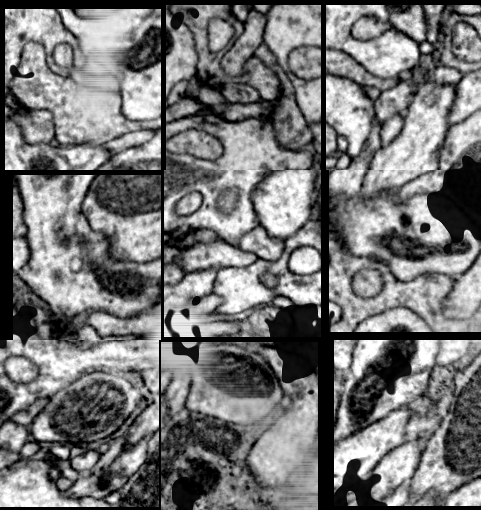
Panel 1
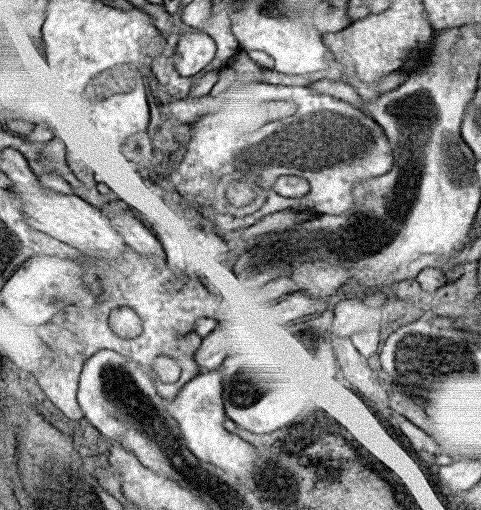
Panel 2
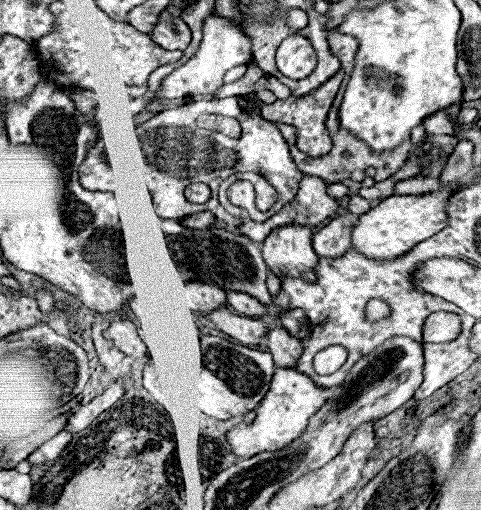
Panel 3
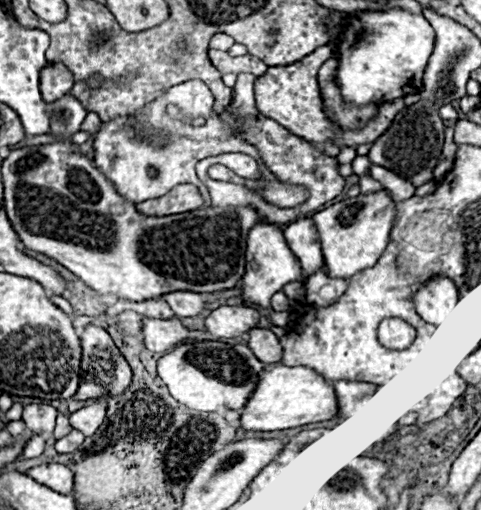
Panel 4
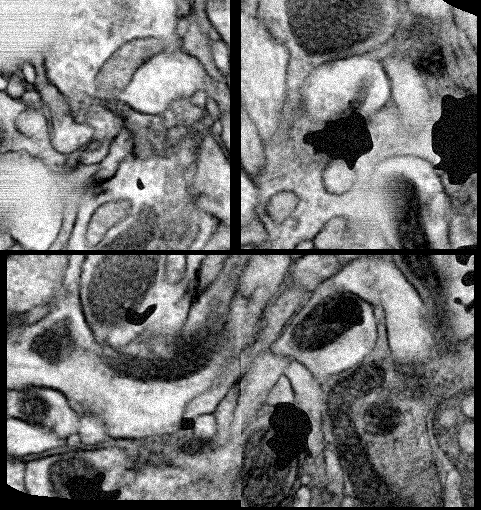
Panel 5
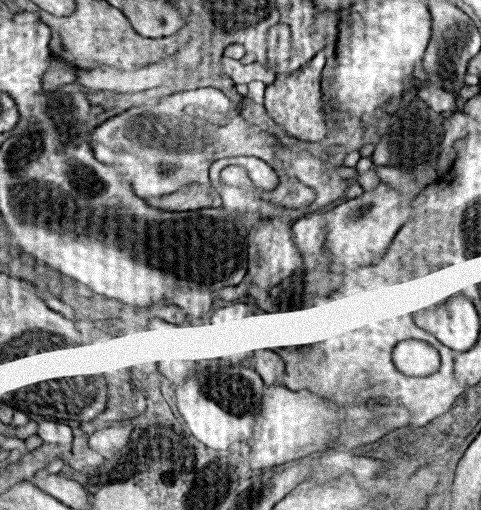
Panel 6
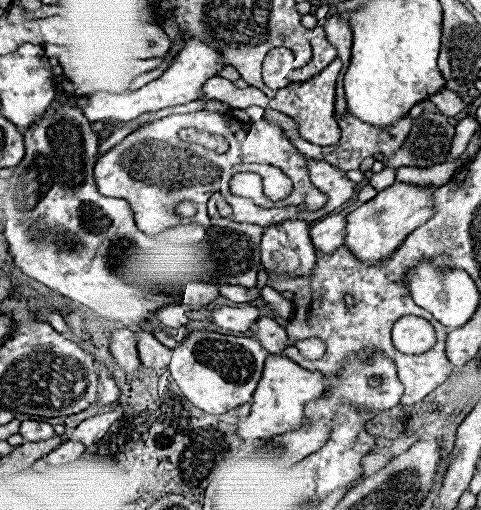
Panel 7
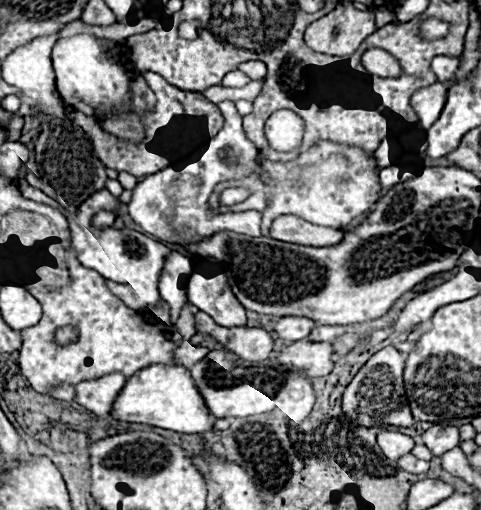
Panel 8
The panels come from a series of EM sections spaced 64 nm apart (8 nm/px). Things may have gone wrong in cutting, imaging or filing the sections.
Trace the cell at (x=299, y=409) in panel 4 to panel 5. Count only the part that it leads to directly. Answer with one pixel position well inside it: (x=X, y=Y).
(x=376, y=280)

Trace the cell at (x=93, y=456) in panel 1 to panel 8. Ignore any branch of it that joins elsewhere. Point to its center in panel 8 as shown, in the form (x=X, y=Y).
(x=438, y=440)

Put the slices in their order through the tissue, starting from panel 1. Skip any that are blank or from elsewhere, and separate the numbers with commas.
1, 5, 2, 3, 7, 6, 4, 8

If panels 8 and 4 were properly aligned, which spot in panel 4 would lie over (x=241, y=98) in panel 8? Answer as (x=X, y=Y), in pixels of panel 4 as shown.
(x=233, y=68)

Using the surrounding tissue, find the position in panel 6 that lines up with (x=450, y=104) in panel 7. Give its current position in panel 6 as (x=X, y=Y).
(x=437, y=99)

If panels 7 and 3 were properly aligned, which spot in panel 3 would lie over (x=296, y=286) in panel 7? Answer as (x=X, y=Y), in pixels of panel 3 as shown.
(x=310, y=300)

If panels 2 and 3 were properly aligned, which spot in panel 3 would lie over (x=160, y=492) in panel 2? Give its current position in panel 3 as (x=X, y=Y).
(x=318, y=483)

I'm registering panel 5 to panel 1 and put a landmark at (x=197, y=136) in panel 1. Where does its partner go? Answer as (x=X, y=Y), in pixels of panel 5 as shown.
(x=103, y=211)

